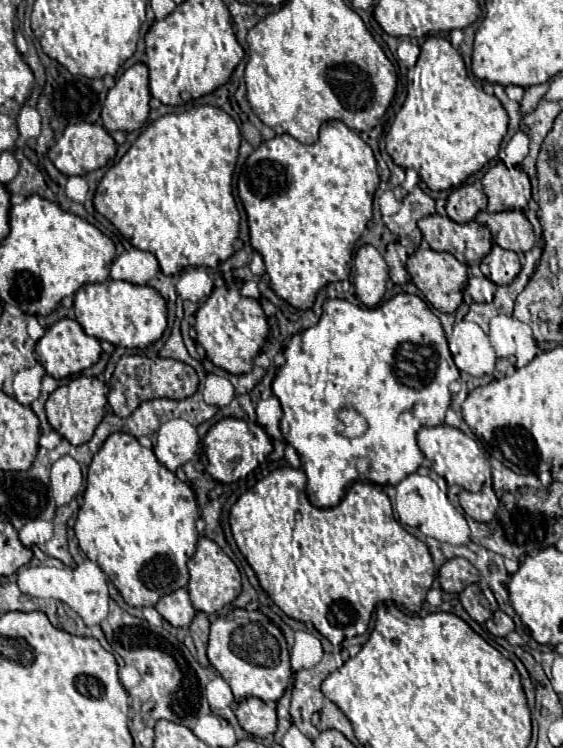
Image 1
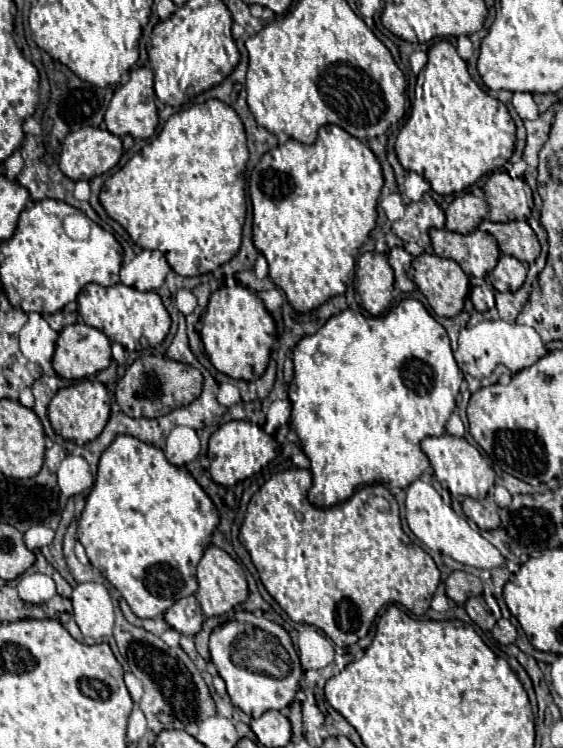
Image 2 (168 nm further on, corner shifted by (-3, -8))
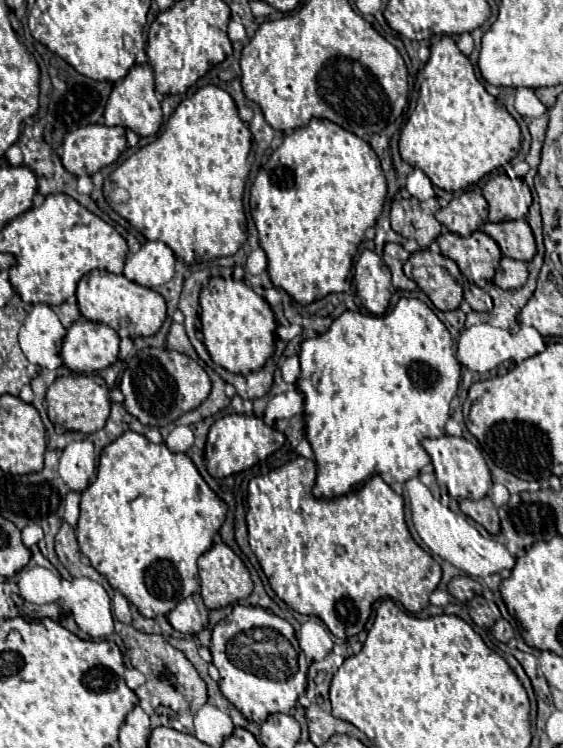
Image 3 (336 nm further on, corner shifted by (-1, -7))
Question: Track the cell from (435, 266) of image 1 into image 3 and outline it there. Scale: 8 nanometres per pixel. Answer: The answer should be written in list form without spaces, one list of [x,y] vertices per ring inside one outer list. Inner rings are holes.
[[[422,249],[412,253],[408,261],[412,265],[412,279],[440,311],[458,309],[462,301],[460,285],[464,279],[452,259],[442,253],[432,253],[430,249]]]

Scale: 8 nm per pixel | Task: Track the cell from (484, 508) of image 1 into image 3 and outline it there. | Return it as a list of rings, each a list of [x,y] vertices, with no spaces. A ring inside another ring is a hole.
[[[490,497],[472,501],[472,499],[462,499],[460,501],[460,511],[468,517],[472,517],[476,523],[480,523],[490,535],[498,535],[500,531],[500,521],[498,521],[498,511]]]

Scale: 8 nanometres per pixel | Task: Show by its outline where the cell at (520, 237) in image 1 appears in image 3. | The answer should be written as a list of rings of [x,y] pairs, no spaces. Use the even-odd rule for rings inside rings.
[[[524,219],[504,223],[484,223],[482,229],[498,243],[504,257],[518,261],[532,261],[532,257],[536,255],[534,235]]]

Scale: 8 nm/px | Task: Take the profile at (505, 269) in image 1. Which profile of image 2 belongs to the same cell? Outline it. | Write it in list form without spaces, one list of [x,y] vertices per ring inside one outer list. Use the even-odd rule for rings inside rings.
[[[500,256],[488,280],[498,292],[516,292],[526,280],[526,266],[512,256]]]

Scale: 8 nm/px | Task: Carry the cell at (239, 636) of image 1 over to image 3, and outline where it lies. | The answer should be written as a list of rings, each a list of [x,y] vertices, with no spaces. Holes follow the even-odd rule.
[[[234,605],[232,613],[214,627],[210,651],[212,651],[212,663],[220,671],[220,691],[250,721],[264,723],[266,717],[272,713],[288,713],[296,705],[298,697],[306,691],[306,673],[310,661],[298,647],[294,627],[286,619],[268,613],[262,607]]]

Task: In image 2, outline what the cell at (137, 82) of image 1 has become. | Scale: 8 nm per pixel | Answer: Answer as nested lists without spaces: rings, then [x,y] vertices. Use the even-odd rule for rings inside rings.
[[[150,68],[132,70],[126,84],[122,84],[110,100],[110,106],[104,114],[106,128],[118,138],[122,138],[126,134],[132,138],[150,138],[158,126],[154,100],[156,100],[156,96],[154,96],[154,86],[152,86],[152,70]]]

